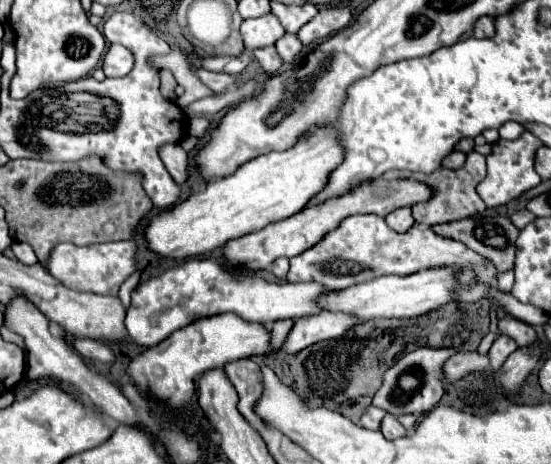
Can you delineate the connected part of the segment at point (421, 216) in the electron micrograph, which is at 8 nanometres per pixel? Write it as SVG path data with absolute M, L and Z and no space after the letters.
M471 151L467 153L465 165L459 169L437 169L433 173L405 173L405 171L389 171L383 177L385 179L417 179L423 181L427 185L433 187L433 197L427 203L417 203L413 205L413 217L415 223L419 225L437 225L437 223L449 223L449 221L457 221L461 217L473 217L481 211L485 211L485 203L481 201L481 197L477 195L475 187L479 185L481 179L485 179L487 173L487 165L485 165L485 157Z

